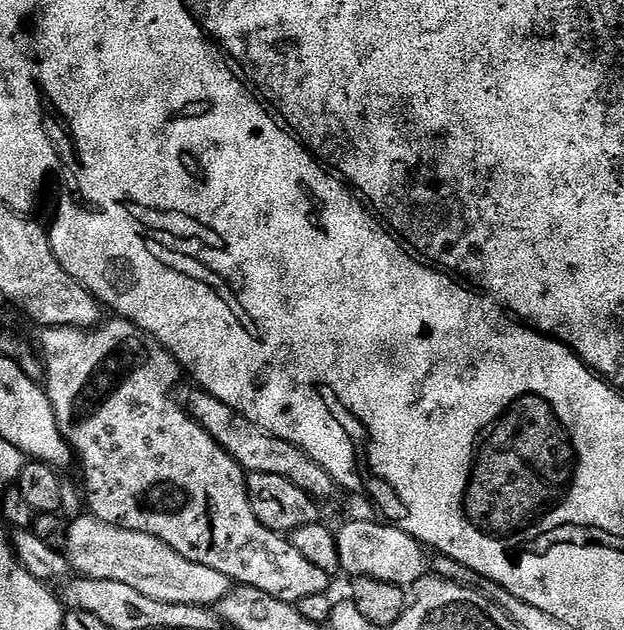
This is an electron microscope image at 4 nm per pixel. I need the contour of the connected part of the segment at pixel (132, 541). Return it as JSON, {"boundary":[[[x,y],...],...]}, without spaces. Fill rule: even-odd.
{"boundary":[[[89,514],[76,517],[71,524],[69,521],[64,555],[78,576],[125,582],[127,586],[140,590],[140,594],[156,598],[156,602],[180,602],[208,608],[218,605],[232,587],[232,581],[220,574],[220,570],[188,562],[184,554],[176,554],[176,550],[160,542],[160,538],[100,522]]]}

